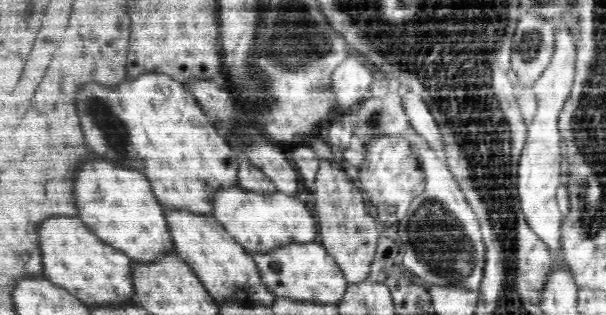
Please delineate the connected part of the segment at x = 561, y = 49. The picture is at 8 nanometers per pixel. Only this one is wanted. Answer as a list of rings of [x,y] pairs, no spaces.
[[[559,25],[556,36],[556,50],[550,59],[549,65],[545,68],[541,79],[535,83],[535,93],[537,93],[537,113],[531,121],[529,127],[529,137],[527,137],[523,153],[521,153],[518,165],[518,194],[522,212],[529,227],[535,231],[539,239],[542,239],[548,250],[551,252],[560,247],[560,219],[562,217],[557,207],[557,187],[559,187],[559,163],[561,155],[561,137],[559,137],[559,113],[563,109],[564,101],[570,95],[575,73],[575,52],[577,52],[577,39],[571,36],[569,26]]]

